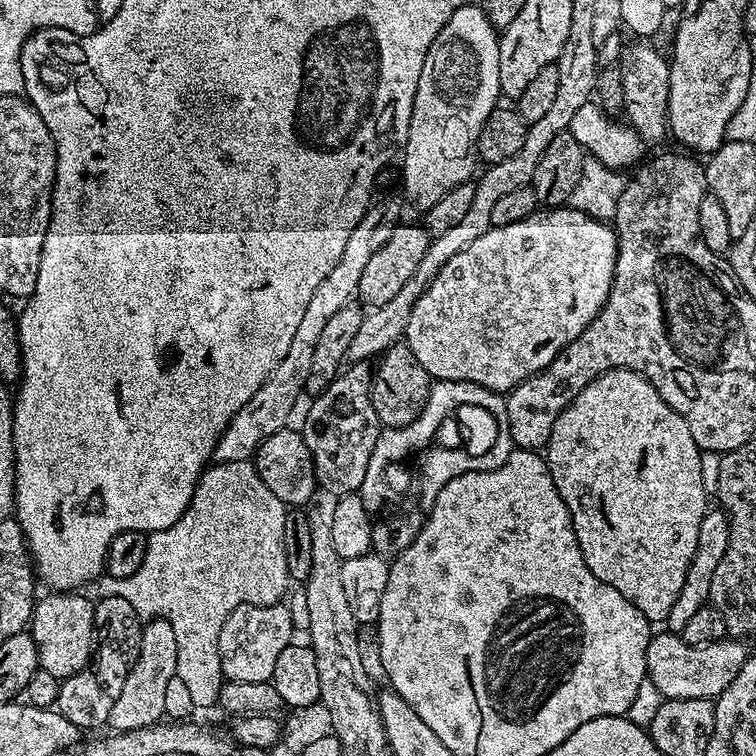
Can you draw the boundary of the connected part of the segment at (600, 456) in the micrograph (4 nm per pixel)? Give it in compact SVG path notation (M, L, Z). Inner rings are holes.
M615 368L606 374L596 376L594 382L558 414L558 422L554 422L554 430L548 439L546 459L550 478L554 478L554 486L558 486L558 494L562 494L562 502L566 502L566 510L570 510L570 518L574 526L574 534L578 538L578 546L582 550L582 558L586 558L586 566L590 566L590 574L606 586L614 586L626 602L630 602L650 622L667 621L670 614L670 606L674 606L678 593L682 590L682 582L686 582L686 570L690 570L690 562L696 553L698 546L698 526L702 526L702 518L710 511L710 494L702 486L702 458L698 442L690 435L690 426L686 426L686 418L678 414L654 390L654 386L645 376L637 372L631 372L625 368Z

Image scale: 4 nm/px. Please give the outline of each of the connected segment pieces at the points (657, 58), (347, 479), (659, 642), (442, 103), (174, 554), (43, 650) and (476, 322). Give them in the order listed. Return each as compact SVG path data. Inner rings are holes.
M632 42L622 53L622 83L624 85L624 102L622 112L625 112L627 123L640 135L641 141L660 140L669 135L668 99L670 98L669 61L656 48L651 48L648 42Z
M356 362L348 367L313 399L316 401L309 406L302 427L304 441L312 455L317 485L323 491L325 488L333 492L336 498L359 493L364 488L370 454L374 454L374 446L382 431L372 401L373 369L364 362Z
M667 630L657 631L648 641L646 650L647 679L658 686L665 700L681 700L682 698L702 698L712 700L734 682L738 670L750 655L750 648L739 638L725 638L718 642L710 642L702 646L694 646L684 641L683 635Z
M470 2L454 12L428 47L426 62L414 94L410 130L402 149L403 199L419 210L434 206L450 190L477 175L478 138L482 126L501 103L498 78L500 36L479 3Z
M252 460L213 463L201 474L194 498L182 518L178 518L174 526L148 536L148 584L108 582L102 589L103 595L126 598L126 602L130 602L141 617L159 618L170 624L178 642L176 676L182 678L182 683L188 687L197 710L215 709L220 686L225 682L218 654L218 634L222 630L222 622L226 622L232 611L243 604L270 606L285 599L284 591L290 585L282 546L285 515L285 504L266 487L266 482L262 482Z
M79 591L52 592L41 595L35 601L30 621L30 635L38 650L39 671L54 674L58 681L78 674L89 667L94 656L96 627L94 626L95 603L80 596Z
M571 206L537 210L522 222L510 222L501 228L495 226L489 228L486 234L482 234L482 238L470 242L470 246L462 250L462 254L454 254L454 258L446 262L446 266L438 272L434 282L424 291L422 298L414 302L414 310L410 310L410 322L404 331L404 340L408 349L414 354L414 358L418 358L418 362L422 362L422 370L426 370L433 381L474 382L478 386L489 388L491 392L501 394L511 392L526 377L550 366L556 355L566 346L570 346L570 342L574 342L574 338L578 338L578 334L582 334L582 330L586 330L590 322L594 322L612 289L616 265L616 241L616 230L611 223L596 220Z

